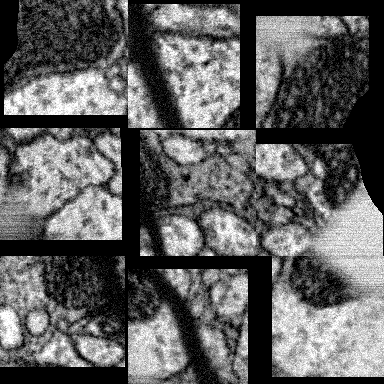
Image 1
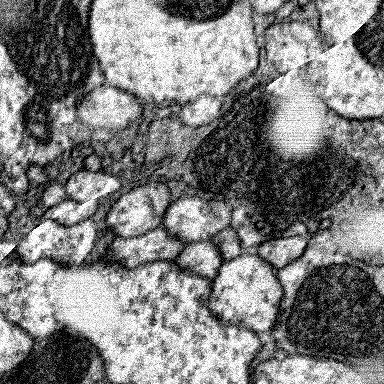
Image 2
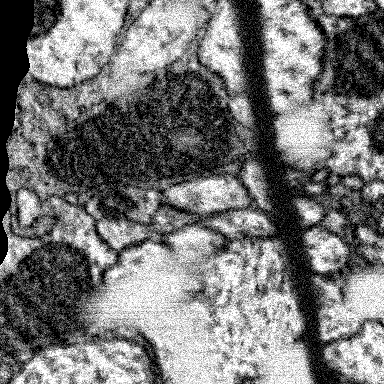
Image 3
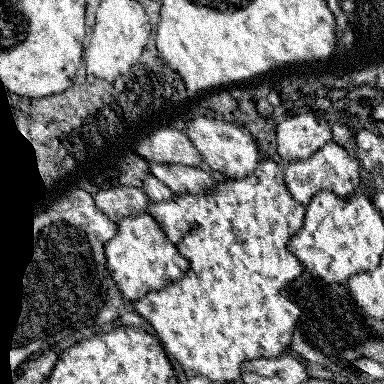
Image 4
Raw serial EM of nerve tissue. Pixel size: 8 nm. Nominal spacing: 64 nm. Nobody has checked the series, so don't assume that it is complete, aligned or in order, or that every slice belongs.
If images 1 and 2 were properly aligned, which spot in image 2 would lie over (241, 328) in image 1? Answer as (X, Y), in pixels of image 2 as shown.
(257, 27)

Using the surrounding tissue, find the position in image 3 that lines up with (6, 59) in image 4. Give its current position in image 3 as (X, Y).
(33, 41)

